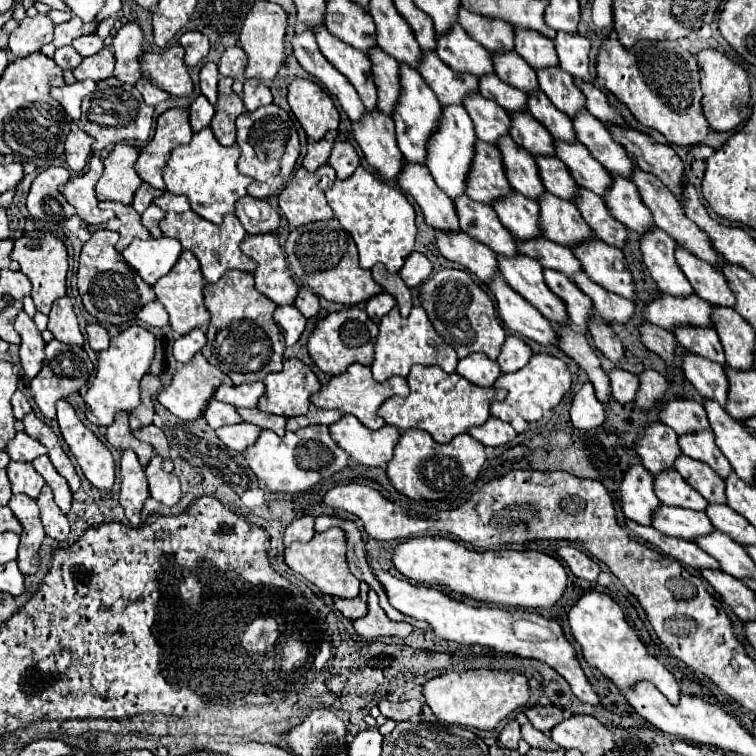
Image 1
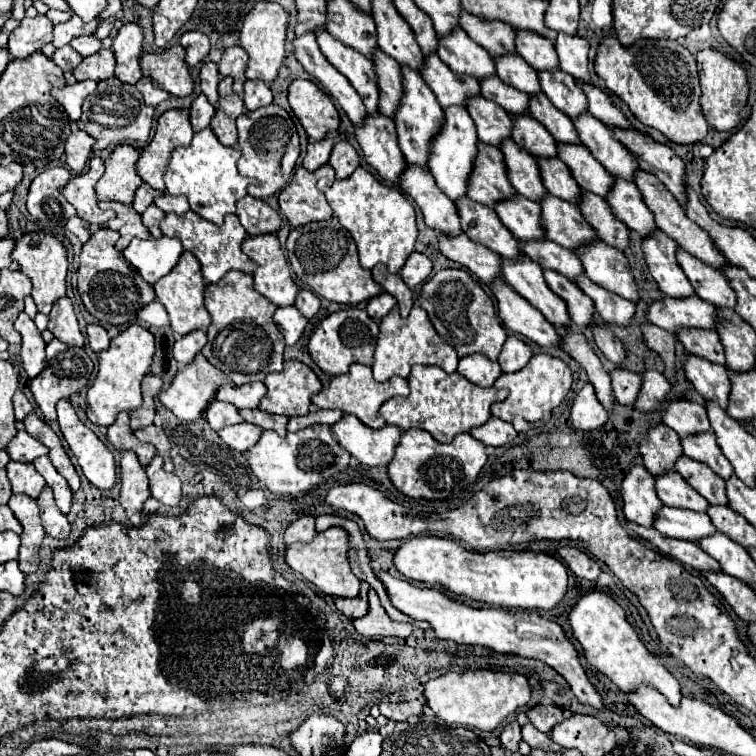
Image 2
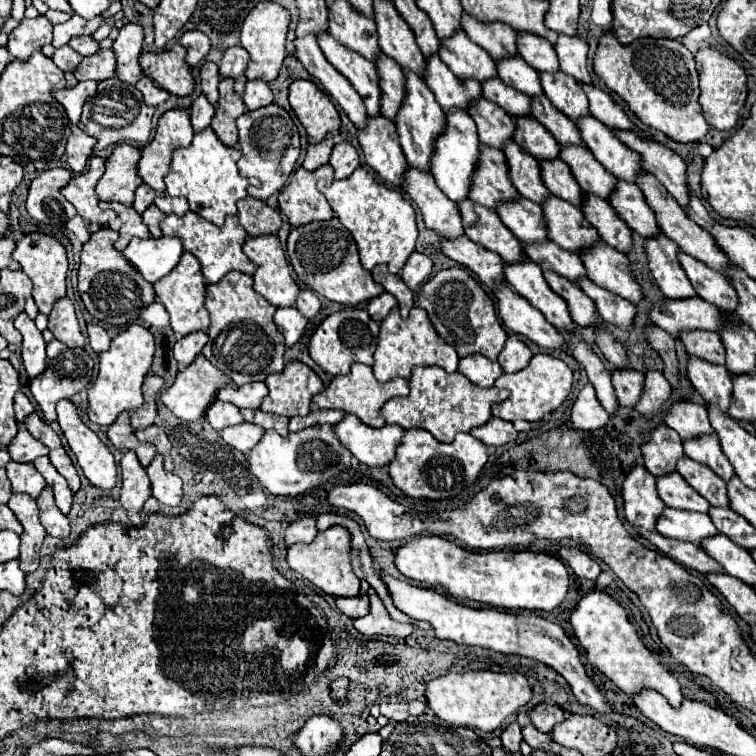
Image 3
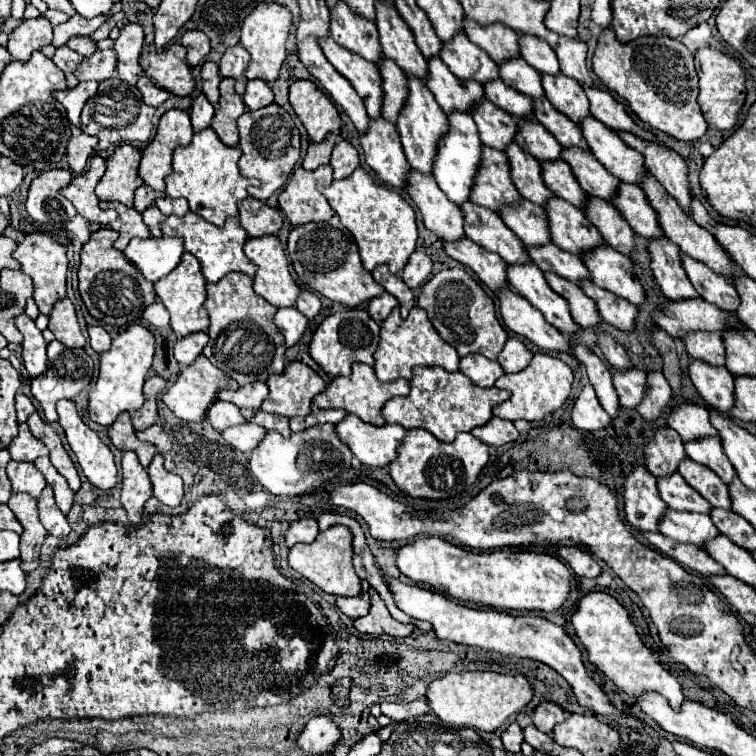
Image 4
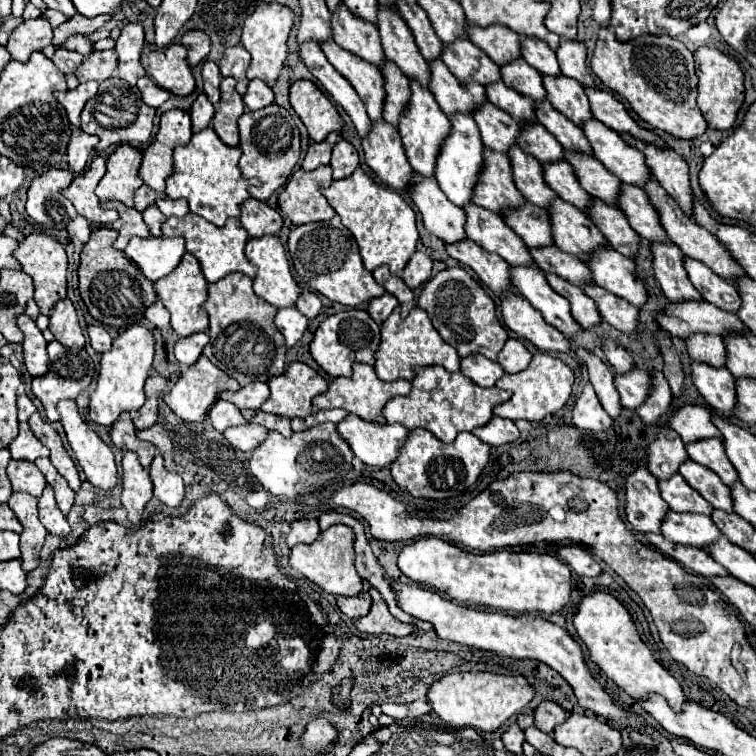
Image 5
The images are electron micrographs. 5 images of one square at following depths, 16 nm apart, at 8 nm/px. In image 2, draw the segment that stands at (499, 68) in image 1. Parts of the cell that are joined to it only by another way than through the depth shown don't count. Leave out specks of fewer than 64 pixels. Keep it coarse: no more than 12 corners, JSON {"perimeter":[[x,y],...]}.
{"perimeter":[[516,54],[496,62],[498,78],[528,96],[540,94],[538,72]]}

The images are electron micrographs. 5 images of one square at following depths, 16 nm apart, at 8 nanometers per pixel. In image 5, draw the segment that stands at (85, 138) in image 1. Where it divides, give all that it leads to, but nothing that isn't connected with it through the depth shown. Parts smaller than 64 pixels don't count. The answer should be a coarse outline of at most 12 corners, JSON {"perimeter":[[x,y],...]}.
{"perimeter":[[80,128],[68,142],[68,164],[74,174],[84,172],[98,136]]}

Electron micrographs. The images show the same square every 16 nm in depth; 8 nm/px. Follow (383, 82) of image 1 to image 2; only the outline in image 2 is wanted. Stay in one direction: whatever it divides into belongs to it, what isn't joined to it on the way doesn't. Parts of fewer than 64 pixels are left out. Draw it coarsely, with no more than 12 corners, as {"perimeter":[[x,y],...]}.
{"perimeter":[[374,54],[380,112],[394,118],[404,96],[400,64]]}

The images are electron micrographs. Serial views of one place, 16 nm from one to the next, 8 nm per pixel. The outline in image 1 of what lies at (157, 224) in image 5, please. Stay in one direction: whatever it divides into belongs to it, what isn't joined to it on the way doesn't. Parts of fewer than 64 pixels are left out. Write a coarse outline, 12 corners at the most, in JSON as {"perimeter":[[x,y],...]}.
{"perimeter":[[152,204],[142,214],[142,224],[154,238],[162,236],[158,222],[164,212]]}

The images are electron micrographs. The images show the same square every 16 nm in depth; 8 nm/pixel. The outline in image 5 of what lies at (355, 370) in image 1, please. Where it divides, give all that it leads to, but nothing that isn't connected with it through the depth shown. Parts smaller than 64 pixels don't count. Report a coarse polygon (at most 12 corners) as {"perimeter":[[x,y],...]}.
{"perimeter":[[368,364],[336,378],[316,396],[320,410],[344,408],[364,420],[386,422],[382,410],[412,382],[384,382]]}

